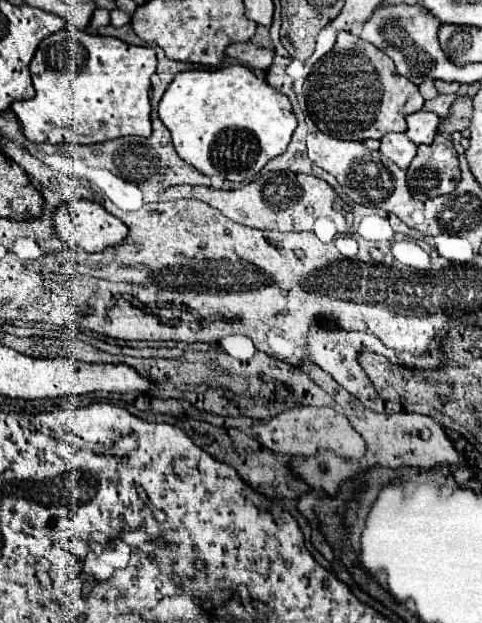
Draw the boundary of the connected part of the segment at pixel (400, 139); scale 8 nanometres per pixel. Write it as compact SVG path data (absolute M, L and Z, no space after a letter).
M385 134L381 138L381 154L389 160L393 160L399 168L407 168L411 160L415 158L417 144L413 144L405 134Z

